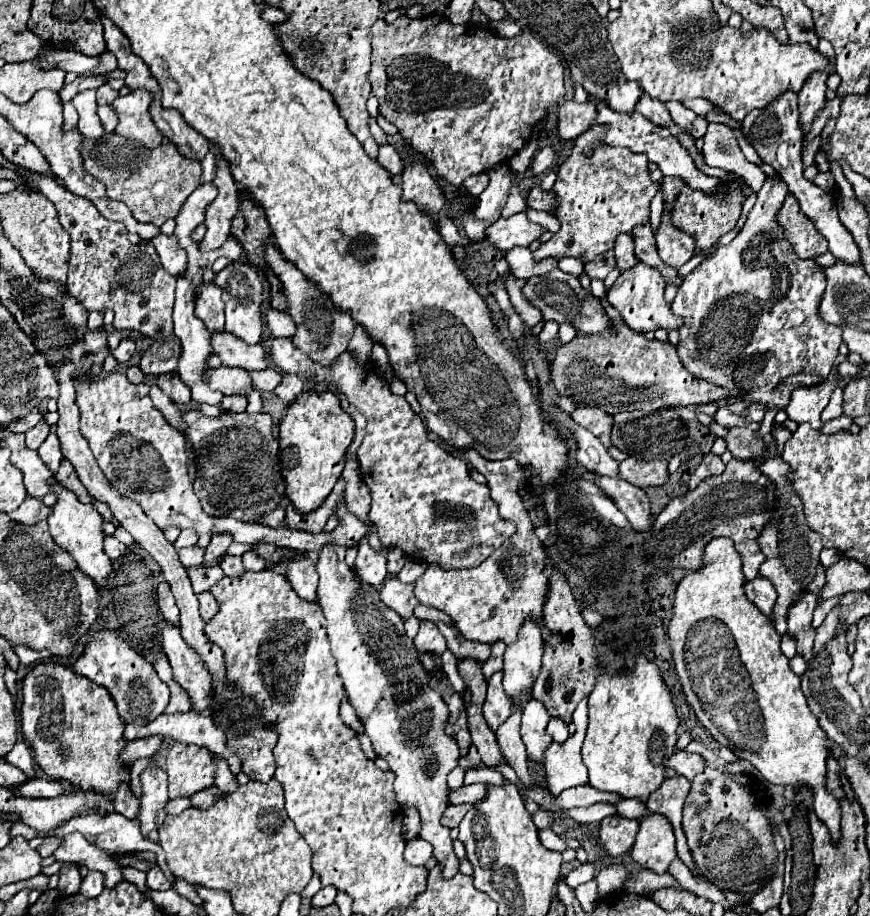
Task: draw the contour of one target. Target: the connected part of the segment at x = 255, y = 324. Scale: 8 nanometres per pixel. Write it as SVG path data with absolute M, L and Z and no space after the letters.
M233 262L225 270L221 270L215 278L215 284L223 290L225 302L225 330L235 338L247 344L259 344L263 338L263 282L259 270L249 262Z

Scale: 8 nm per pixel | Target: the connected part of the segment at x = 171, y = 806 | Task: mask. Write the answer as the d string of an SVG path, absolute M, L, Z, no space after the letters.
M175 798L175 800L171 800L167 804L167 812L169 814L179 814L179 812L183 812L187 808L191 808L191 800L189 798Z

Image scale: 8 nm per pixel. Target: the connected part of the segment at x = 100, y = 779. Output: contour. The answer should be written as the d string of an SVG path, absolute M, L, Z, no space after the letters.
M39 664L23 680L21 730L35 754L35 762L53 780L67 780L79 790L115 794L123 782L131 784L129 768L119 754L127 746L121 720L109 692L67 666Z

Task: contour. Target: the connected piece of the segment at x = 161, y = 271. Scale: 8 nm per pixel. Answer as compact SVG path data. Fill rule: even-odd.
M23 170L23 174L31 176L41 192L55 204L59 212L61 226L71 236L71 260L69 260L69 278L67 290L75 296L87 310L115 310L113 326L117 330L137 330L139 334L159 340L173 336L173 298L175 298L175 282L163 264L159 264L159 256L151 244L139 246L127 240L127 228L119 222L111 222L95 210L89 200L75 196L61 188L53 178L33 174Z

